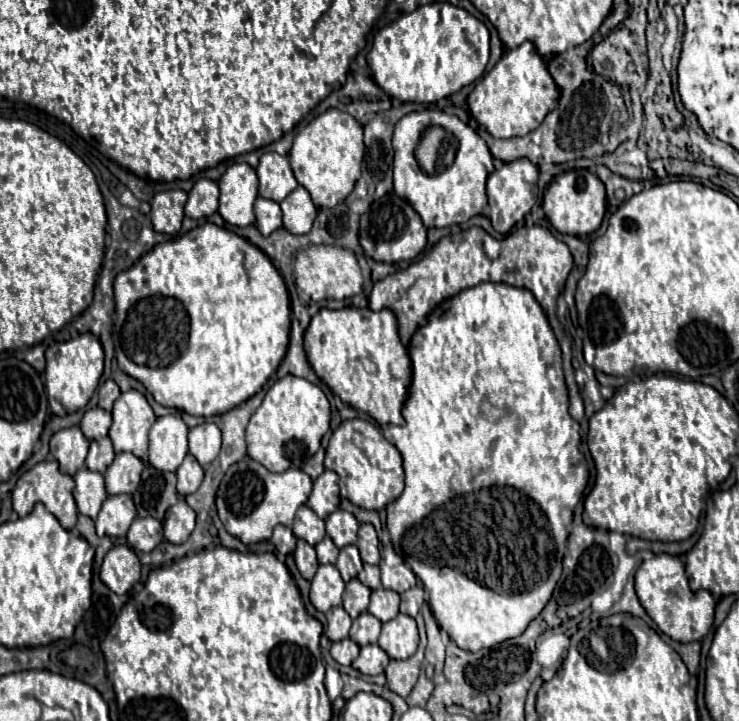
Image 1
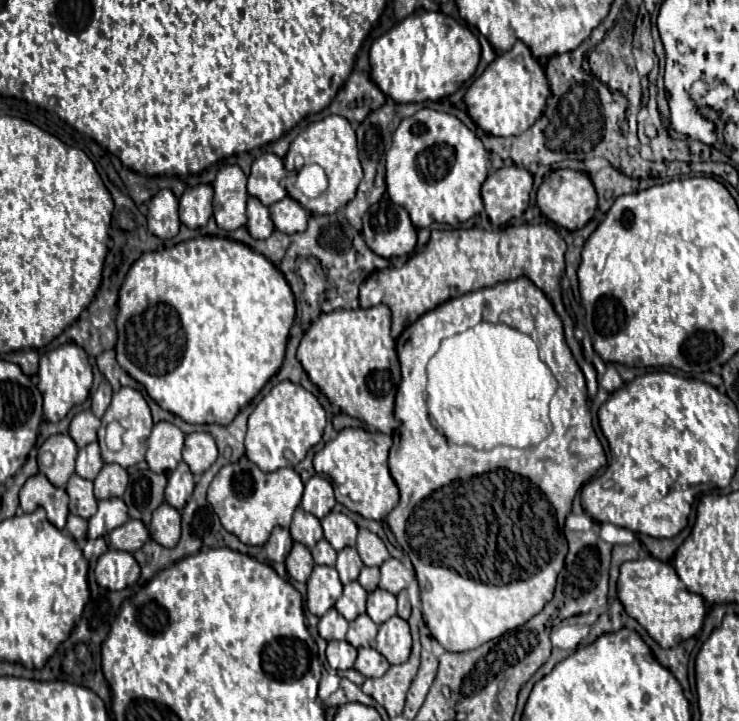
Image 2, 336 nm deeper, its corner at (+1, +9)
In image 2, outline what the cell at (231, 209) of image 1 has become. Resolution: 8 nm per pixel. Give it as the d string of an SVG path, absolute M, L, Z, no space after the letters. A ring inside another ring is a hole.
M224 165L214 187L214 219L220 229L236 231L246 225L246 175L238 165Z

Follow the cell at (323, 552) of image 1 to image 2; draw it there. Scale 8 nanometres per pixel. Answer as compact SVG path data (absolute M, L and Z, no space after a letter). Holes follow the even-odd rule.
M320 539L312 551L312 557L316 561L316 565L334 565L336 563L336 551L332 549L332 545L326 539Z

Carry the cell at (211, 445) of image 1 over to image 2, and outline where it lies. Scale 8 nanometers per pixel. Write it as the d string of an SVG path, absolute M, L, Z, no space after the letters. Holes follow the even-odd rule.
M190 433L184 441L184 461L194 475L204 473L216 461L218 449L210 433Z

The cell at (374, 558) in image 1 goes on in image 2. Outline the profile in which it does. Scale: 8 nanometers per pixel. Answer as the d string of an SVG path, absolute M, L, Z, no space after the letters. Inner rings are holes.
M368 529L358 531L356 549L358 549L364 565L368 565L368 567L380 567L390 557L390 553L388 553L386 545L382 543L382 539L378 535L374 535L372 531L368 531Z

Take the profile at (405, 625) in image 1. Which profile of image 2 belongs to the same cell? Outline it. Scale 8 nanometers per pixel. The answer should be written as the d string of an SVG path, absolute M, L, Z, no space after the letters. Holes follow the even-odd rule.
M394 615L378 627L376 651L382 653L392 665L398 665L410 655L410 641L412 639L408 623Z

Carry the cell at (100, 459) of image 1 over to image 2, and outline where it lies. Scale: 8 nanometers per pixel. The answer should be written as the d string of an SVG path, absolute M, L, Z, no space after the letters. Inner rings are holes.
M90 443L86 447L82 447L78 451L78 459L76 459L76 473L82 477L82 479L88 479L88 481L94 481L96 475L100 473L104 461L100 457L100 447L98 443Z

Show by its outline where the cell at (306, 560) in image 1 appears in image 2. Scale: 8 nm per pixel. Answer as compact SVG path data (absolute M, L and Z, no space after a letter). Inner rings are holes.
M294 543L290 555L286 557L286 571L292 579L296 581L308 581L310 573L314 567L314 559L310 555L310 551L304 545Z

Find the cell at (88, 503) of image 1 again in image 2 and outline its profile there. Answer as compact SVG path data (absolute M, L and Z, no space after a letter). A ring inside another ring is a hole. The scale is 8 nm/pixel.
M76 473L70 477L66 485L66 493L70 497L70 513L82 519L90 519L96 509L96 497L92 493L92 483L78 477Z

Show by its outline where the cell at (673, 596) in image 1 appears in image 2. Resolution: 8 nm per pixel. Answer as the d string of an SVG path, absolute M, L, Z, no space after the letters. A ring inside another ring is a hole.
M654 557L626 561L620 567L618 599L624 605L624 611L636 619L662 649L674 647L680 641L694 637L702 629L706 615L704 599L700 595L688 593L674 567Z

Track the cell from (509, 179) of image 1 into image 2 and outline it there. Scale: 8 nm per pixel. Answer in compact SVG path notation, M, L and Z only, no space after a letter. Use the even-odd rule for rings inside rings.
M512 165L490 173L482 185L482 201L492 225L504 227L510 219L522 217L529 205L530 191L532 191L532 175L524 167Z

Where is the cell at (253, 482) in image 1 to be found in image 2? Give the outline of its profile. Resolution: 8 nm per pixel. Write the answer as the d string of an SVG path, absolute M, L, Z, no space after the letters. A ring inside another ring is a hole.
M242 457L218 471L208 489L208 501L226 531L234 533L246 545L264 545L274 527L290 527L292 513L300 505L302 491L302 479L294 469L284 467L272 473L262 473L248 457Z

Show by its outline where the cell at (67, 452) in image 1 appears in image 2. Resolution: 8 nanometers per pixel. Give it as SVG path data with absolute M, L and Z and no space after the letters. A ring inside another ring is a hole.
M52 435L37 450L39 472L48 477L54 487L66 487L66 481L74 473L78 447L70 435Z

